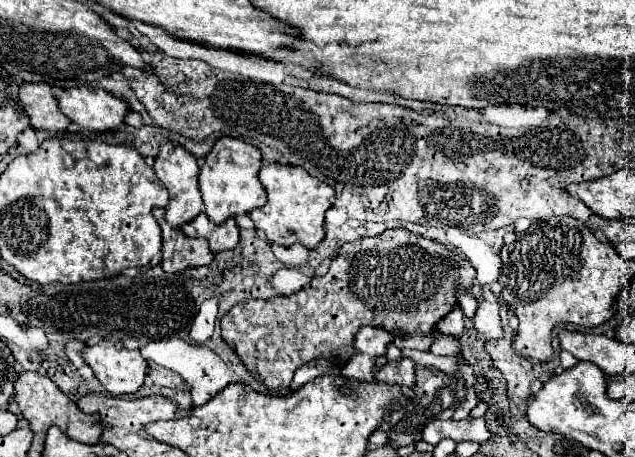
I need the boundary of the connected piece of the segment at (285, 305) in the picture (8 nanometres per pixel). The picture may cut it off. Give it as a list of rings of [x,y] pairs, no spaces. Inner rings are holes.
[[[389,229],[389,231],[385,231],[385,233],[379,235],[379,237],[363,237],[363,239],[345,243],[345,245],[339,249],[339,255],[331,261],[327,275],[323,275],[323,277],[313,277],[301,291],[297,291],[297,293],[293,293],[293,295],[289,295],[289,297],[273,297],[273,299],[267,299],[267,301],[263,301],[263,299],[249,299],[249,301],[245,301],[245,303],[235,305],[235,307],[233,307],[227,315],[223,315],[223,319],[221,319],[223,339],[239,353],[239,357],[241,357],[243,363],[245,363],[245,367],[247,367],[251,373],[255,373],[257,379],[261,379],[269,389],[273,389],[273,391],[285,395],[285,393],[289,391],[289,383],[291,383],[291,379],[293,379],[295,369],[299,369],[301,365],[305,365],[305,363],[309,363],[309,361],[313,361],[313,359],[327,359],[327,361],[335,361],[335,365],[345,365],[345,363],[349,361],[349,357],[355,353],[353,341],[355,341],[357,331],[359,331],[363,325],[383,327],[383,329],[387,329],[387,331],[401,329],[401,331],[405,331],[405,333],[413,333],[413,331],[429,333],[429,331],[437,325],[437,321],[439,321],[441,317],[445,317],[445,315],[455,307],[457,299],[455,299],[455,295],[453,295],[453,285],[461,285],[461,287],[469,289],[477,299],[481,297],[483,291],[477,289],[477,287],[473,287],[473,279],[475,279],[475,267],[473,267],[467,259],[461,259],[459,255],[447,251],[447,247],[443,247],[441,243],[437,243],[437,241],[433,241],[433,239],[425,239],[425,237],[421,237],[421,235],[413,235],[413,233],[405,231],[405,229]],[[411,245],[415,245],[417,249],[413,249],[413,251],[401,249],[401,247],[411,247]]]

